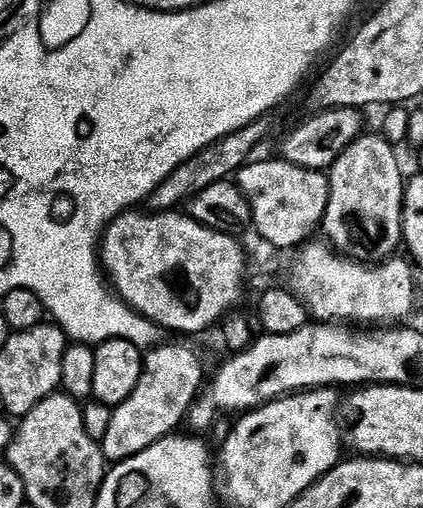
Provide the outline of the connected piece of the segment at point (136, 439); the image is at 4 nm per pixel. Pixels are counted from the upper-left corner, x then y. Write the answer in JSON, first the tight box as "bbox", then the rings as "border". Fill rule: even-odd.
{"bbox":[102,342,205,461],"border":[[[167,342],[151,349],[145,355],[144,373],[142,378],[138,378],[134,394],[130,394],[126,402],[112,409],[110,430],[106,430],[102,441],[105,461],[129,460],[147,448],[153,448],[156,441],[173,435],[179,429],[176,427],[185,423],[192,405],[196,403],[198,393],[205,383],[203,380],[204,364],[194,349],[184,344]]]}

